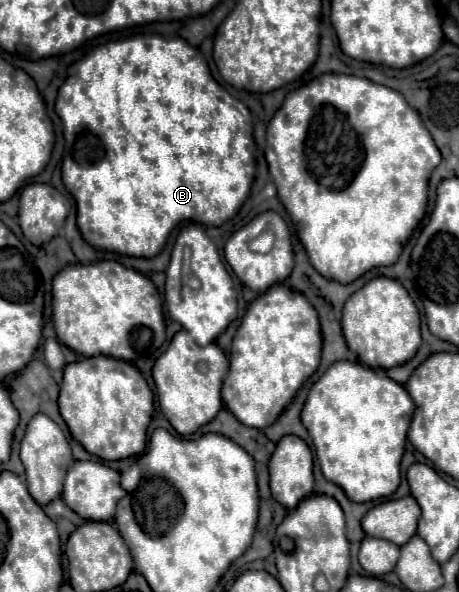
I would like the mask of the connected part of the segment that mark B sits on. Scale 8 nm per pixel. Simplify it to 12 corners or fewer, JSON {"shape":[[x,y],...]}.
{"shape":[[182,38],[68,68],[62,180],[98,250],[220,226],[252,116]]}

